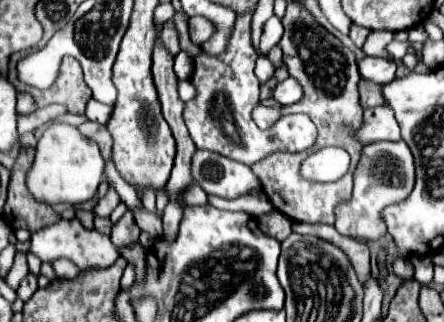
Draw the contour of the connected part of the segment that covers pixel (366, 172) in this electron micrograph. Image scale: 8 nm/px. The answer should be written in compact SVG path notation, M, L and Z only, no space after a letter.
M404 140L398 142L372 142L362 148L360 162L354 170L354 190L350 200L336 208L336 230L342 236L356 240L378 240L386 234L386 224L380 218L380 210L388 204L402 202L414 188L414 158Z

